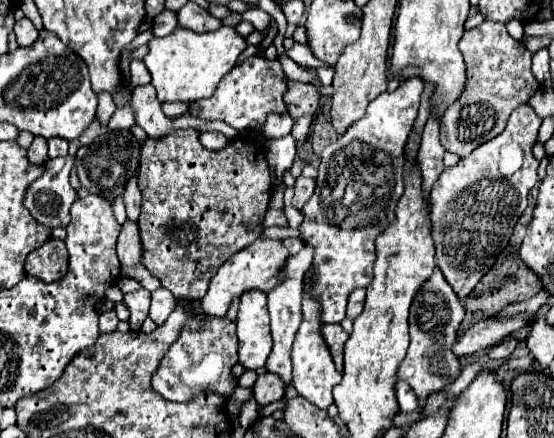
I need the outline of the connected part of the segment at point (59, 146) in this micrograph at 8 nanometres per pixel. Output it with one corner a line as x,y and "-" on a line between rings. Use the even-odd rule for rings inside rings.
60,137
48,139
48,157
50,159
66,155
66,153
68,153
68,141
66,139
60,139

